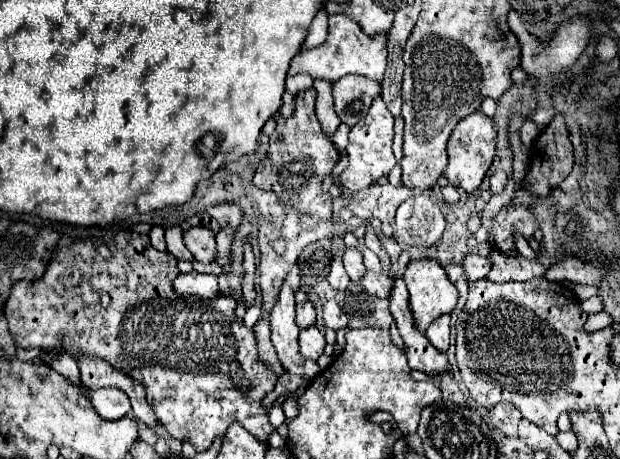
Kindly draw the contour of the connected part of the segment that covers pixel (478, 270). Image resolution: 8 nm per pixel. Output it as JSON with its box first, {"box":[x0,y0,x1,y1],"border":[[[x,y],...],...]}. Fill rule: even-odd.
{"box":[461,254,491,282],"border":[[[465,254],[463,262],[461,262],[461,268],[463,268],[463,274],[469,282],[475,282],[479,278],[485,278],[489,274],[489,268],[491,268],[491,260],[489,258],[483,258],[479,254]]]}

